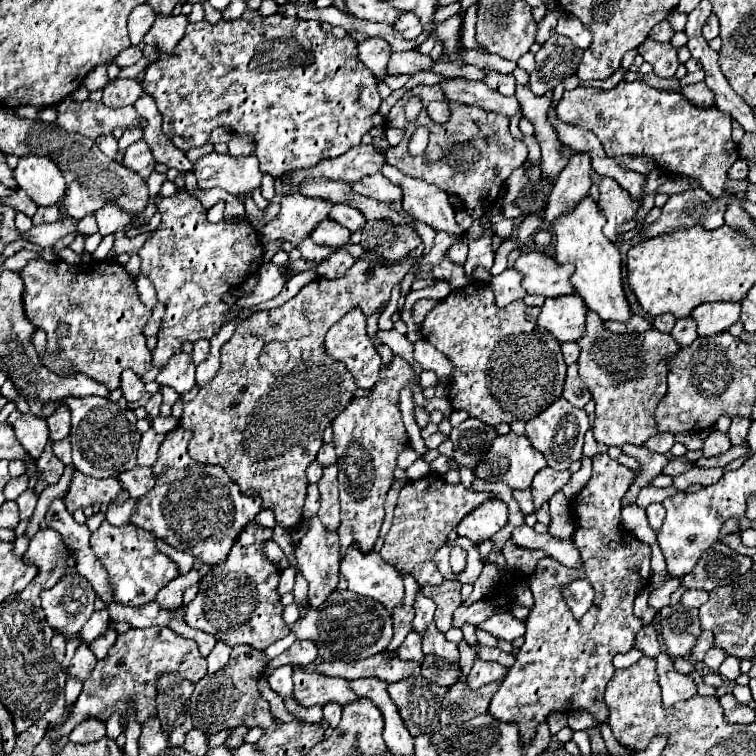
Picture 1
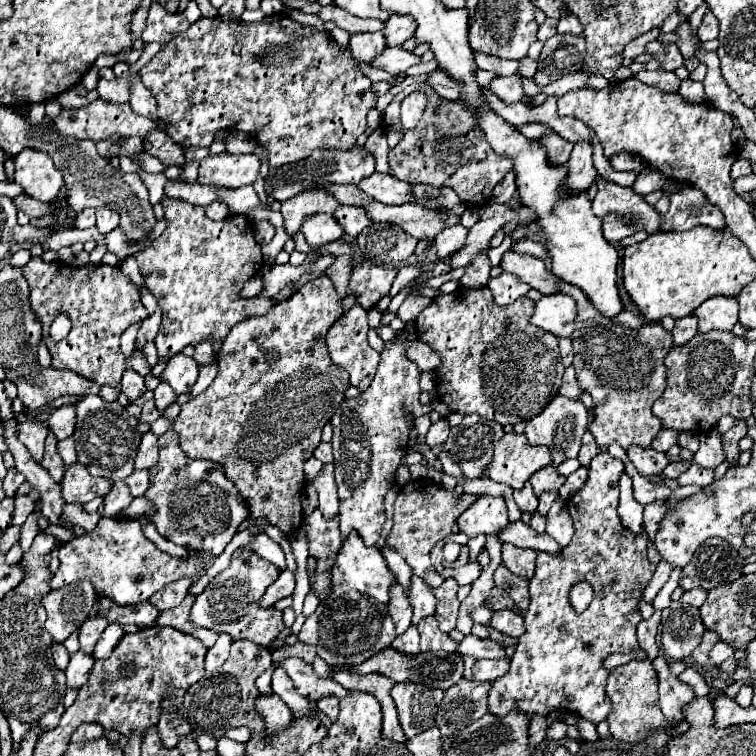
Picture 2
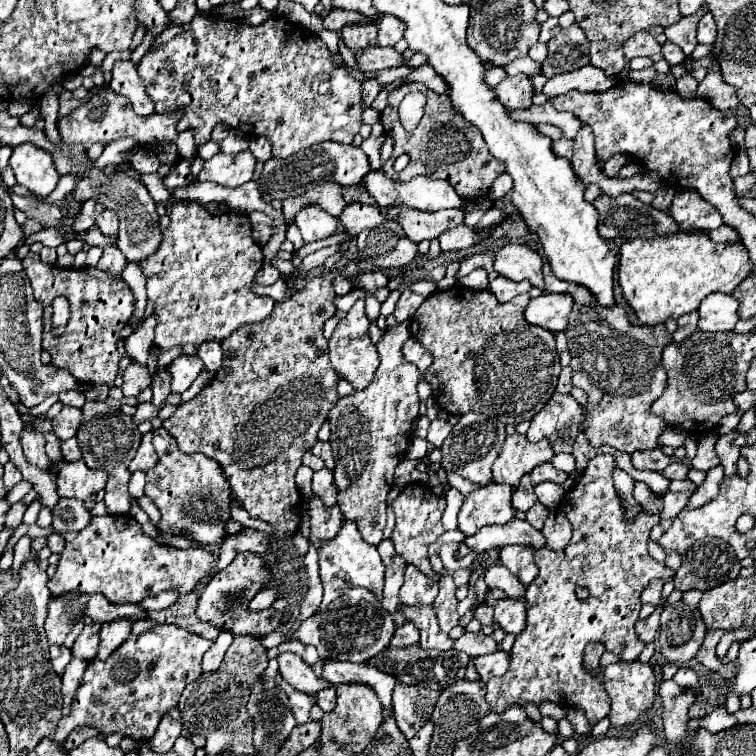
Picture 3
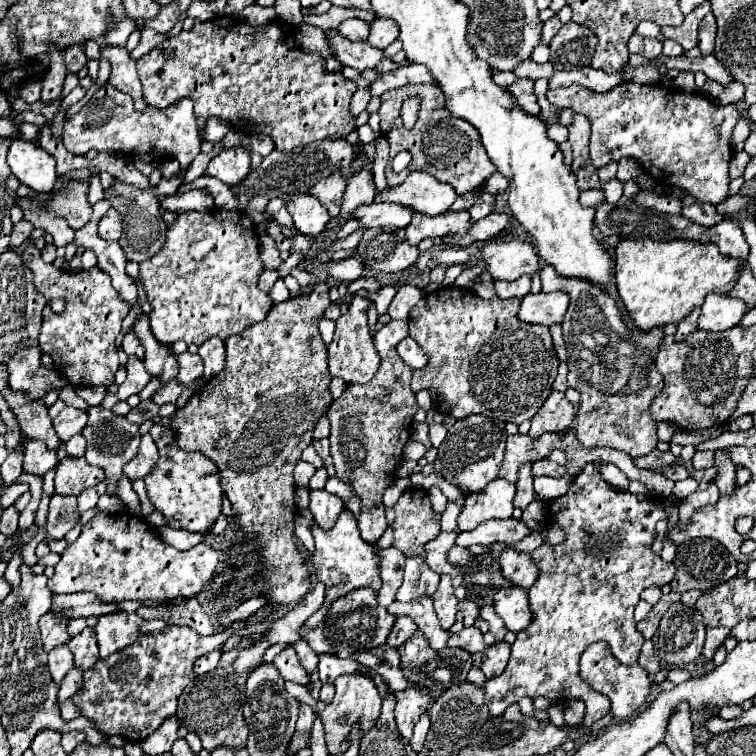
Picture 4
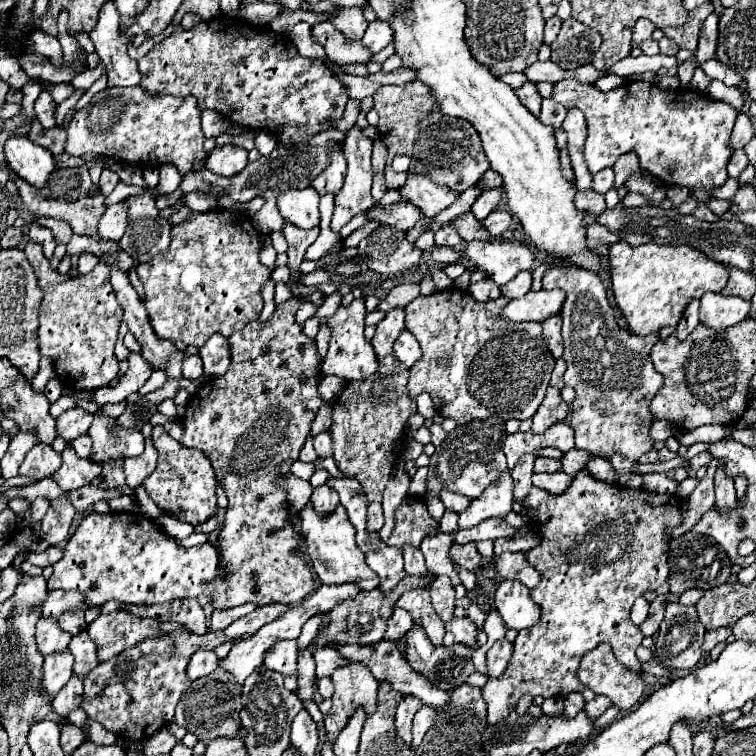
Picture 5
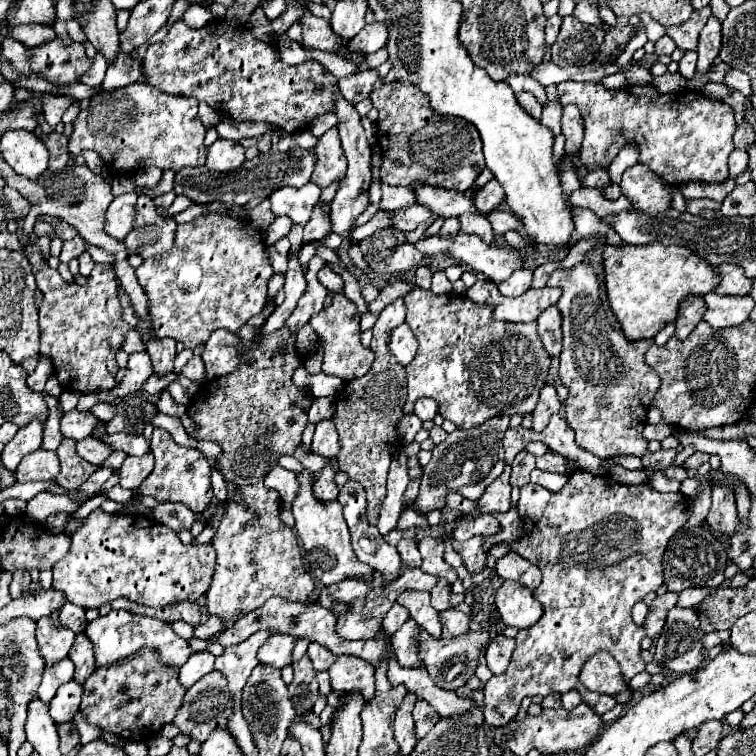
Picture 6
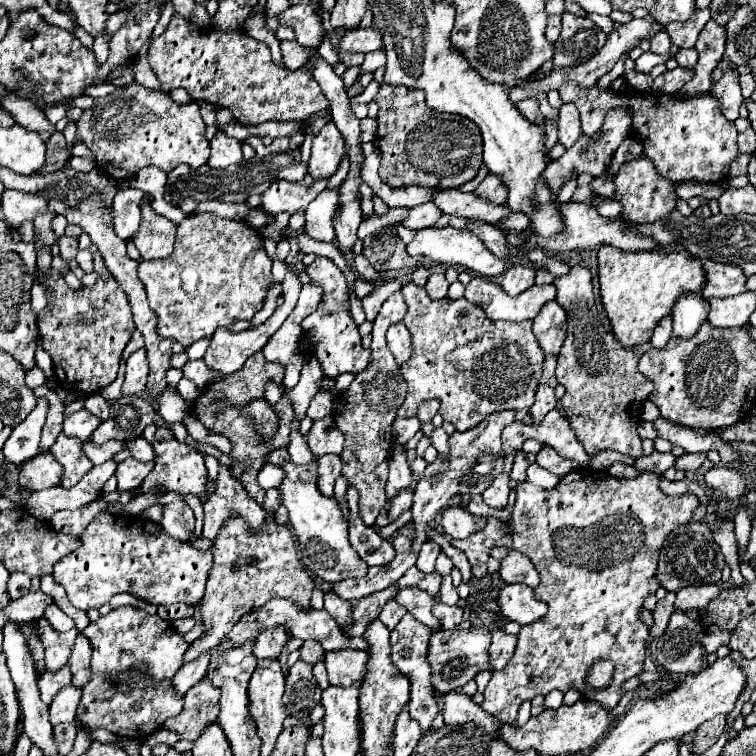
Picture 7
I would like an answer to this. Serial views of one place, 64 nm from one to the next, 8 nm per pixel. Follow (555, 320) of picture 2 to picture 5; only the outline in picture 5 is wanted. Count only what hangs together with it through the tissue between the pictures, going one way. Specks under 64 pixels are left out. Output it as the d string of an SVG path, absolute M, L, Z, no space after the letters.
M530 290L522 298L508 300L500 318L508 318L512 322L542 322L552 314L558 314L564 302L564 290Z

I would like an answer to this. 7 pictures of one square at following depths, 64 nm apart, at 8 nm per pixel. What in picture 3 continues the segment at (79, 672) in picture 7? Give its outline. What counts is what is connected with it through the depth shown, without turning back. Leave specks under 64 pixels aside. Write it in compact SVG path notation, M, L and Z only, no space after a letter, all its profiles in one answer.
M90 622L84 626L84 630L78 634L74 646L72 646L72 654L76 658L82 658L86 662L96 658L96 650L98 650L98 632L100 632L100 624L98 622Z

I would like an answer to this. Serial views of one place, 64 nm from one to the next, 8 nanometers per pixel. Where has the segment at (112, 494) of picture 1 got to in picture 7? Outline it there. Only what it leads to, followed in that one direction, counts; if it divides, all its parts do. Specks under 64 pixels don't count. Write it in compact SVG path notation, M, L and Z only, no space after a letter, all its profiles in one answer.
M64 432L58 434L50 452L64 466L64 478L62 478L64 488L72 488L92 468L92 462L84 458L82 442L78 438L68 438Z

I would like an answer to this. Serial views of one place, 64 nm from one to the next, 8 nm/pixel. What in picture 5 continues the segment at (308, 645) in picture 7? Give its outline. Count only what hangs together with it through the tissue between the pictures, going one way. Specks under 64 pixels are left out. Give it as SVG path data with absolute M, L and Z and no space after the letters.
M322 646L322 648L312 648L312 656L316 662L316 676L332 676L334 668L344 666L348 660L344 656L340 656L334 648L330 646Z

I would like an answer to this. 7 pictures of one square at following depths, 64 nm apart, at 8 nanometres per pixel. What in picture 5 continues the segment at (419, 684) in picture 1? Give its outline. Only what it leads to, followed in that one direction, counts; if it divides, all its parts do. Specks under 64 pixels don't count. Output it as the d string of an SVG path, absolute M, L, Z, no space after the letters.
M402 696L398 708L396 708L396 734L404 740L408 748L412 748L412 716L422 706L418 698Z

